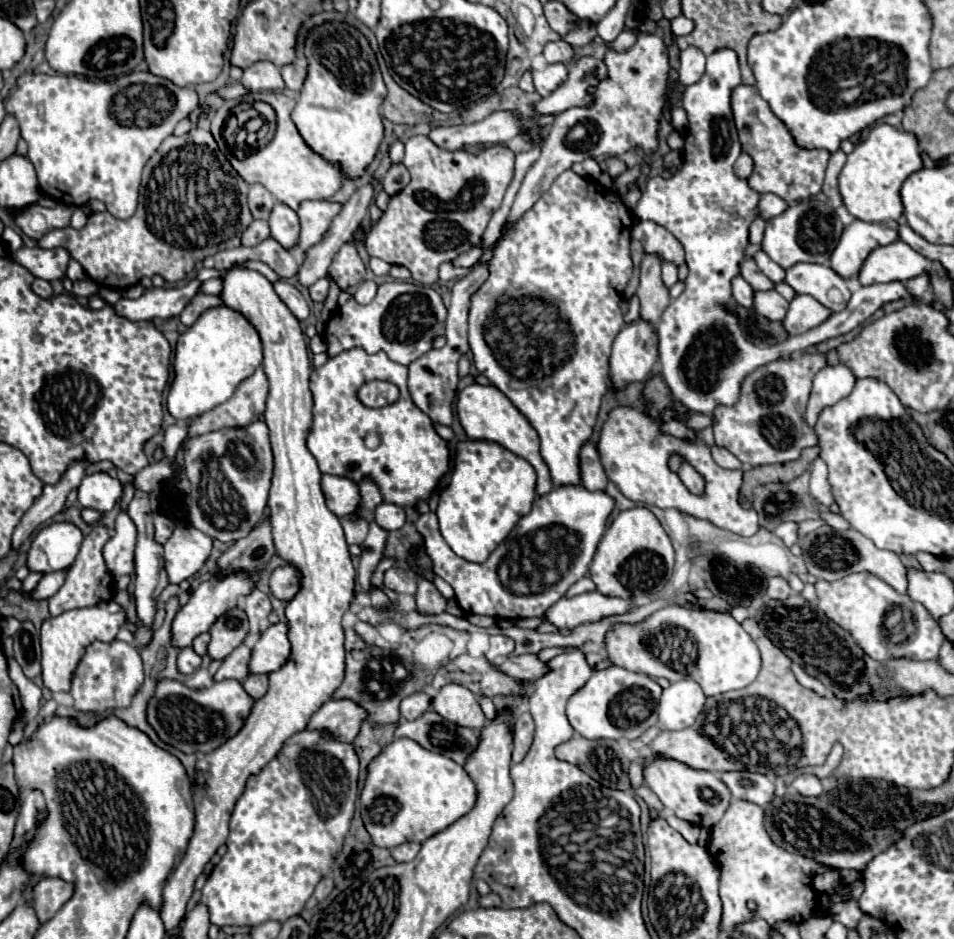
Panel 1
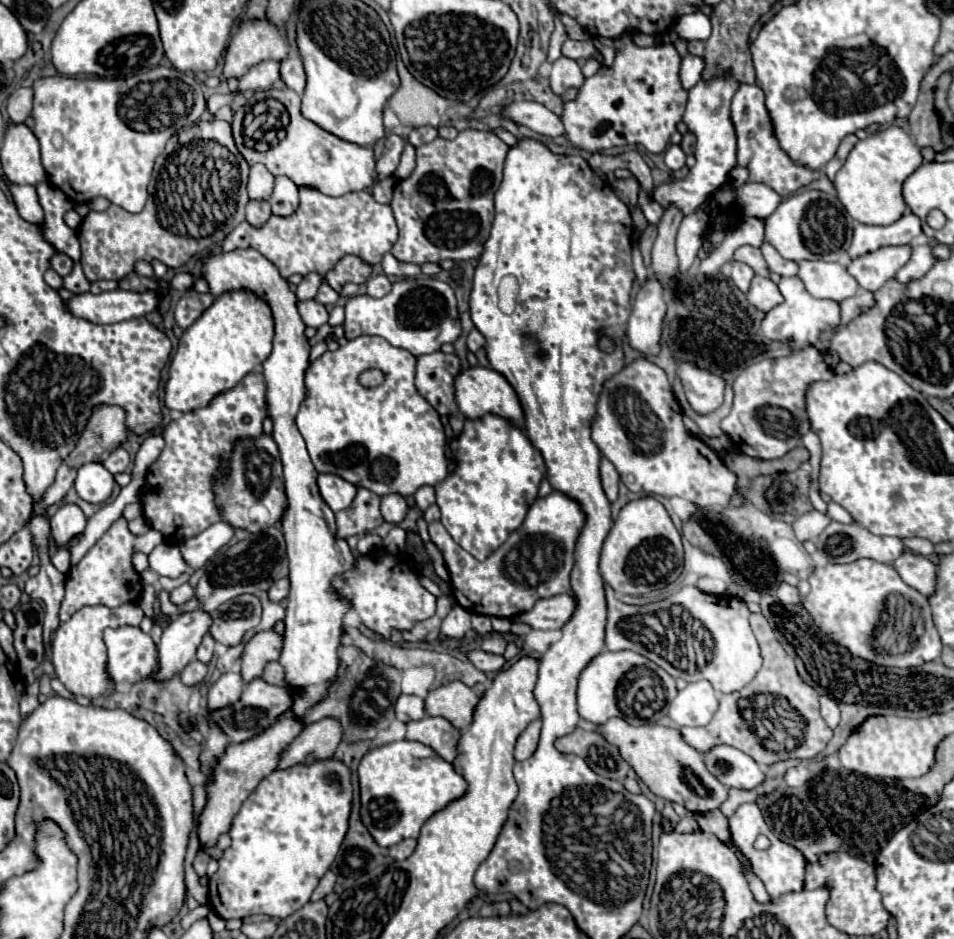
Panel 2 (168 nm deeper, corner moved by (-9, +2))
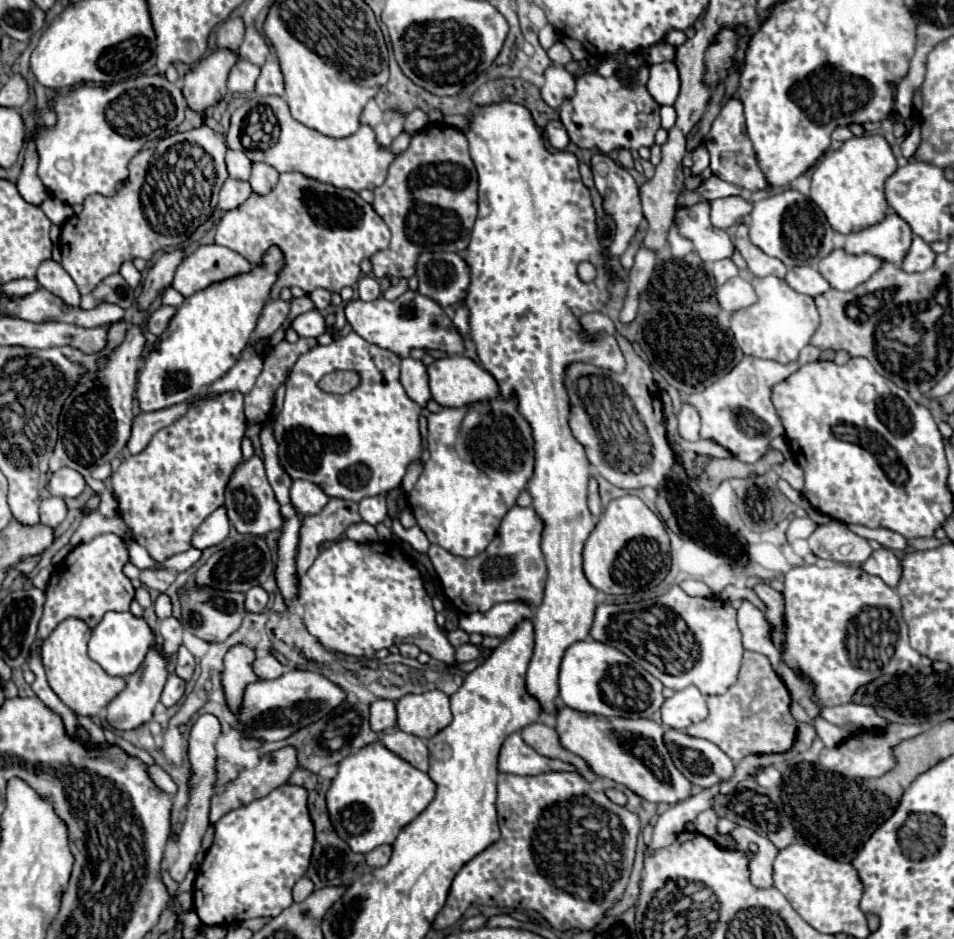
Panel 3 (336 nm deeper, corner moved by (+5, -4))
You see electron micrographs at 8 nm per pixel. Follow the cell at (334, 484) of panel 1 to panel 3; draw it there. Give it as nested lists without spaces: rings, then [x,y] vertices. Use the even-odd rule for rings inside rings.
[[[295,480],[291,486],[291,502],[303,516],[313,516],[327,506],[329,496],[313,482]]]

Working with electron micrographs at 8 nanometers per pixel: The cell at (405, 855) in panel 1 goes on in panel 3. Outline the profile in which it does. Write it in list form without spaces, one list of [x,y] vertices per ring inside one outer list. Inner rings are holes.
[[[379,846],[379,848],[371,850],[369,854],[365,854],[367,864],[369,864],[369,866],[373,866],[373,868],[385,866],[385,864],[389,862],[389,858],[391,858],[391,852],[393,852],[393,848],[391,848],[391,846]]]

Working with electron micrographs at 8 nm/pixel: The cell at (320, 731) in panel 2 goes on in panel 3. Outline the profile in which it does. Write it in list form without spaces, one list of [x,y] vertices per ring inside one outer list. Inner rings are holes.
[[[285,746],[285,748],[279,748],[275,752],[263,754],[259,764],[253,770],[243,770],[235,780],[225,784],[225,788],[213,796],[209,820],[215,824],[221,818],[221,814],[225,814],[229,810],[235,810],[237,806],[245,806],[245,804],[249,804],[255,798],[263,798],[265,794],[269,794],[269,790],[285,784],[289,780],[289,776],[295,772],[297,766],[299,766],[297,764],[297,750],[293,746]]]

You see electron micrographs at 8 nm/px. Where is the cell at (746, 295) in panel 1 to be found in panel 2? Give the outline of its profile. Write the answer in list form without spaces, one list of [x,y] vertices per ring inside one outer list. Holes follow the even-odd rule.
[[[735,260],[731,262],[731,278],[733,278],[733,282],[735,282],[735,286],[739,290],[747,292],[749,290],[749,282],[751,282],[753,276],[755,276],[755,272],[753,272],[751,266],[747,266],[743,262],[735,262]]]

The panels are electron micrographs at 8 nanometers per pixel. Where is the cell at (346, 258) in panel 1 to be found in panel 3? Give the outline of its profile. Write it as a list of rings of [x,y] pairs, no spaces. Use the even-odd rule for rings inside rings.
[[[317,288],[317,290],[313,290],[309,296],[311,296],[311,300],[315,302],[317,310],[325,310],[327,306],[331,306],[331,292],[325,290],[325,288]]]

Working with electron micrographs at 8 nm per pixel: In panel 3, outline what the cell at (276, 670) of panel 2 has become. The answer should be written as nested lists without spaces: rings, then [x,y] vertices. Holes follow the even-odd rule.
[[[267,654],[253,662],[253,672],[259,680],[275,680],[285,672],[285,666],[281,666],[271,654]]]

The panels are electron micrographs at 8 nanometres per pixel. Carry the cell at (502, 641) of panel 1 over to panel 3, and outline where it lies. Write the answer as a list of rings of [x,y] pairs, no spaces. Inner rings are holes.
[[[463,644],[463,646],[457,648],[457,660],[459,660],[459,662],[475,660],[475,658],[479,658],[479,654],[481,654],[481,650],[479,650],[479,646],[475,646],[475,644]]]

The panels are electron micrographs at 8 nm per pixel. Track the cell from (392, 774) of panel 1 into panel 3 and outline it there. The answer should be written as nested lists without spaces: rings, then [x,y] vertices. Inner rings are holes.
[[[373,742],[361,748],[357,754],[351,754],[349,758],[343,758],[339,762],[339,772],[327,792],[327,808],[337,834],[345,838],[345,842],[349,842],[353,852],[367,854],[377,846],[393,844],[399,830],[407,826],[411,820],[415,820],[431,804],[431,800],[435,798],[435,790],[437,790],[435,782],[425,772],[417,770],[415,766],[411,766],[407,760],[403,760],[383,744]]]

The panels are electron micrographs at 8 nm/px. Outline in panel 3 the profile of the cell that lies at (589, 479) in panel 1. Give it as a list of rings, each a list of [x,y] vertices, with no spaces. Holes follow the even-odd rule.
[[[595,478],[589,480],[589,510],[593,516],[601,514],[601,498],[599,498],[599,484]]]

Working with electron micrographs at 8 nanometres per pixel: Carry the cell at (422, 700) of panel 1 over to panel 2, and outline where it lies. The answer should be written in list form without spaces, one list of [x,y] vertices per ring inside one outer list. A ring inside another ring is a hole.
[[[401,694],[397,704],[395,704],[395,718],[401,722],[411,722],[411,720],[421,720],[425,716],[425,702],[423,698],[417,696],[407,696]]]

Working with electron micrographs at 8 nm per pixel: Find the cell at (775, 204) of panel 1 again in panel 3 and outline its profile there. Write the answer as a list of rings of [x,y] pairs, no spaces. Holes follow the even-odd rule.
[[[711,176],[705,184],[699,186],[699,194],[705,198],[705,200],[717,200],[717,198],[729,198],[729,196],[741,196],[741,198],[747,198],[747,192],[739,186],[733,186],[729,182],[723,182],[719,180],[717,176]]]

